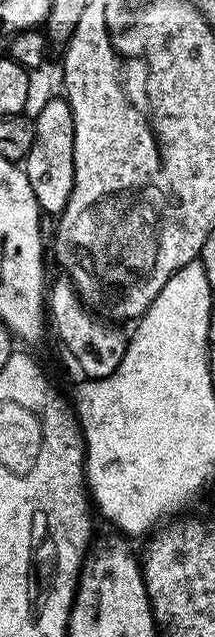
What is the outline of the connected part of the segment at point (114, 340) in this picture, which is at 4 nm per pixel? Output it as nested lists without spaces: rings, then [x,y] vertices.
[[[60,275],[56,282],[51,282],[46,293],[46,317],[50,322],[50,329],[56,332],[56,337],[68,348],[70,356],[76,360],[76,365],[88,379],[99,379],[114,375],[118,371],[118,363],[126,355],[128,337],[116,325],[107,325],[99,321],[88,309],[83,297],[76,291],[67,276]]]

